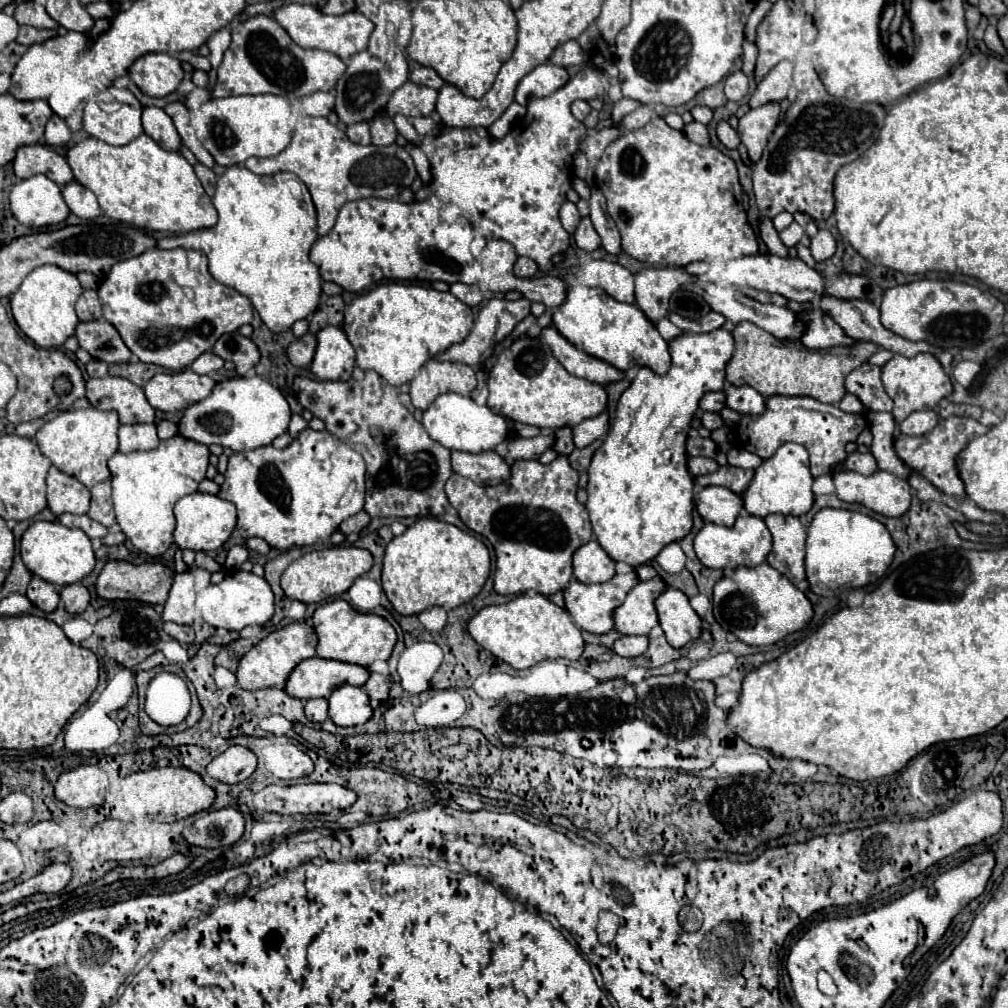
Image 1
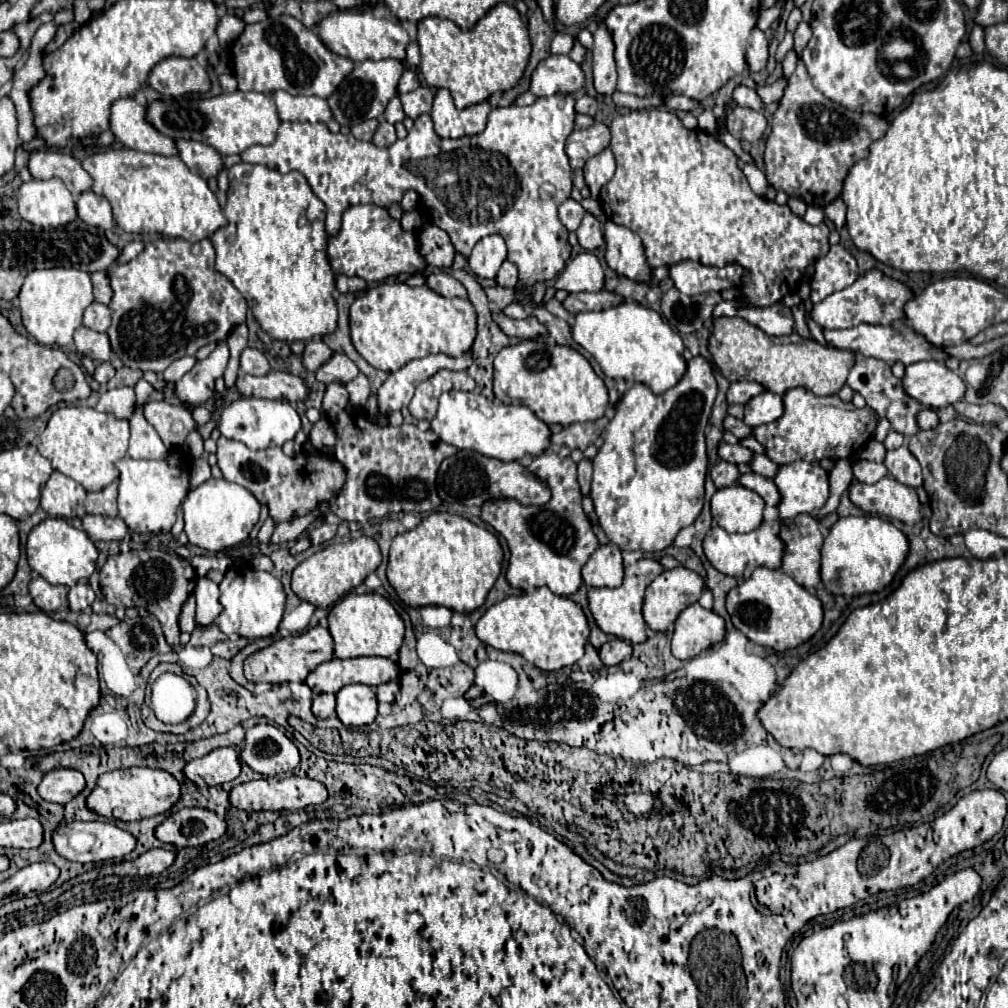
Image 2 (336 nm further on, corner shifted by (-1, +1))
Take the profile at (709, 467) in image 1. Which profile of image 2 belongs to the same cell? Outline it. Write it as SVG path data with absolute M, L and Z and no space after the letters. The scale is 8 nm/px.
M718 461L718 463L714 465L714 469L710 471L710 475L712 475L712 481L716 483L718 489L722 489L722 487L732 487L732 485L736 485L738 479L740 479L738 467L732 465L732 463L728 463L728 461Z

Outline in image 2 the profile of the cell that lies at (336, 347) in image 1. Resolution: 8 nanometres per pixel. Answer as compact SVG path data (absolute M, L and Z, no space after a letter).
M334 353L330 361L326 361L318 371L316 371L316 379L320 383L342 383L346 385L348 381L358 377L358 367L354 365L354 361L350 361L344 353Z

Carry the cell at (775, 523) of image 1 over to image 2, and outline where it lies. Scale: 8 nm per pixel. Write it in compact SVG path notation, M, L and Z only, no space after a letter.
M798 515L792 523L784 523L780 537L786 543L782 571L804 589L820 583L820 549L824 535L812 515Z

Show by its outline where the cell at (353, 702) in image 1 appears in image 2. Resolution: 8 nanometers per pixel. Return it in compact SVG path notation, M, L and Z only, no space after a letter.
M346 685L336 693L338 719L348 727L370 725L376 719L376 693L368 685Z

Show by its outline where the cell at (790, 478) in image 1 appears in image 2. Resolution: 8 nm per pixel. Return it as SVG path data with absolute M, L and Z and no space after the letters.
M796 461L794 465L782 465L778 469L778 475L774 477L774 483L778 485L778 489L782 493L782 501L778 505L782 519L792 519L800 513L814 515L828 499L828 473L818 463Z

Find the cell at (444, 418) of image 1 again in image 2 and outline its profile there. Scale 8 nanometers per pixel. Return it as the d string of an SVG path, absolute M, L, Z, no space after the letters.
M476 391L442 393L438 413L430 421L430 429L448 445L454 445L458 449L472 449L500 461L520 461L524 455L538 457L552 443L548 425L538 419L532 409L524 405L494 403Z

